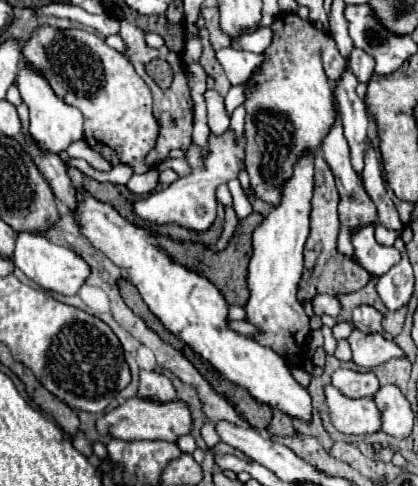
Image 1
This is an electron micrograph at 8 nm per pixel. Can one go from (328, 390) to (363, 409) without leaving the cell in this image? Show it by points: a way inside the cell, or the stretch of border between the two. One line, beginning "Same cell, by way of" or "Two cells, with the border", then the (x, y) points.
Same cell, by way of (362, 410)

